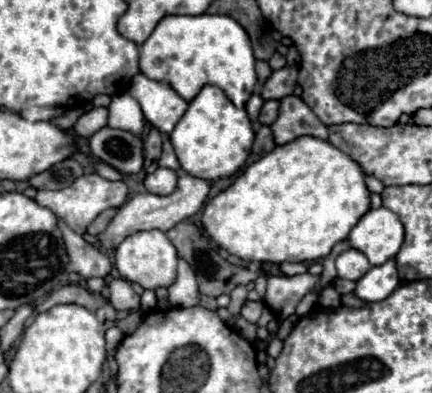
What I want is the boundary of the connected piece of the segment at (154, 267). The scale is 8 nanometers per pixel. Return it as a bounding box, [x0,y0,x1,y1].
[116,229,178,289]

